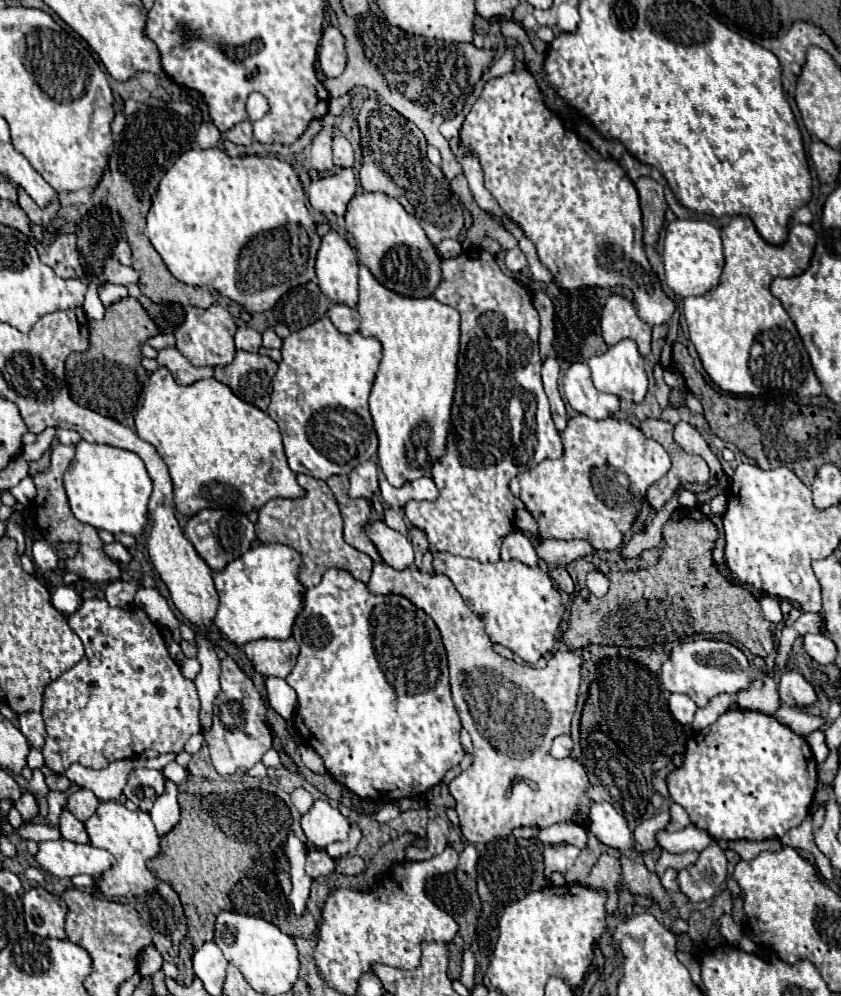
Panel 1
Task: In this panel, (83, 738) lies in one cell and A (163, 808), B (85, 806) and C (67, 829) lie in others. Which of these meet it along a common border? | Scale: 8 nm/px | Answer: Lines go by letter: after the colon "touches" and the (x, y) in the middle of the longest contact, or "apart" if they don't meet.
A: apart
B: apart
C: apart

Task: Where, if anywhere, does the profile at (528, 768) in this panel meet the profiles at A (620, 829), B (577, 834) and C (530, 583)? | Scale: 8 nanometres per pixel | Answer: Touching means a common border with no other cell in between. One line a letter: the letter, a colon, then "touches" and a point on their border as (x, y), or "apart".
A: touches (589, 814)
B: touches (564, 822)
C: touches (467, 604)

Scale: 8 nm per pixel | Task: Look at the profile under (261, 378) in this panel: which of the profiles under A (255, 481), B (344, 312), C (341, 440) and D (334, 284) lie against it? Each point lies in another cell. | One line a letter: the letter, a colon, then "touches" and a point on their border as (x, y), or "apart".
A: touches (239, 396)
B: apart
C: touches (271, 388)
D: apart

